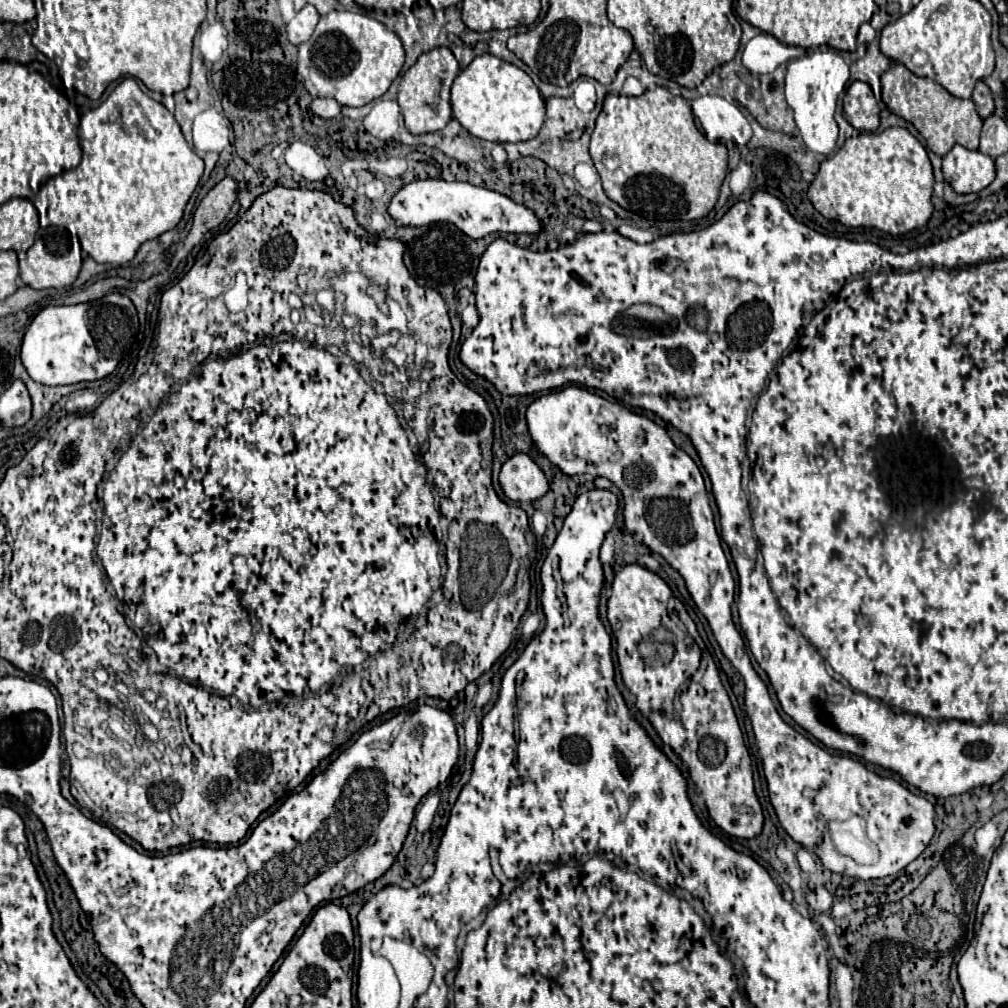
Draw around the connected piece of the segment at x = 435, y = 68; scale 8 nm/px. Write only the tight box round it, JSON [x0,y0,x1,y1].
[397,48,459,134]

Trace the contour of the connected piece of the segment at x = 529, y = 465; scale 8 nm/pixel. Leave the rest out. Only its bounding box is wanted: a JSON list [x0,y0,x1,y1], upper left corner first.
[499,454,549,502]

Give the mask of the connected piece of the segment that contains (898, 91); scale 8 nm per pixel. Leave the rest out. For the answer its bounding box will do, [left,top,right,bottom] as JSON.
[881,64,983,156]

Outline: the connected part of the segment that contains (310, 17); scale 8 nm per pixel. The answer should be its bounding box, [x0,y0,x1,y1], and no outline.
[287,4,319,44]

